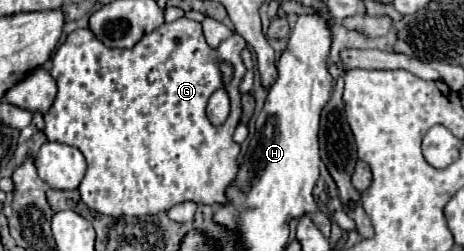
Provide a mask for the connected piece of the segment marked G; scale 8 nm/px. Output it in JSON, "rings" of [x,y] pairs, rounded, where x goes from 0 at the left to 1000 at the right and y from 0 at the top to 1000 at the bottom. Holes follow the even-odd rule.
{"rings":[[[399,68],[351,92],[334,124],[308,139],[282,195],[226,187],[192,116],[166,116],[144,139],[114,227],[110,307],[123,331],[123,386],[97,450],[93,530],[106,562],[166,586],[183,618],[188,689],[170,737],[170,769],[192,833],[239,865],[304,865],[364,841],[364,825],[394,801],[416,801],[425,817],[494,809],[485,761],[515,689],[511,625],[519,586],[502,562],[502,522],[524,442],[515,331],[528,299],[528,259],[519,251],[519,195],[528,179],[528,155],[502,131],[472,195],[455,195],[433,131],[433,92]],[[472,235],[494,243],[506,299],[489,339],[498,450],[481,498],[463,506],[446,474],[442,426],[455,371],[481,339],[468,259]]]}

